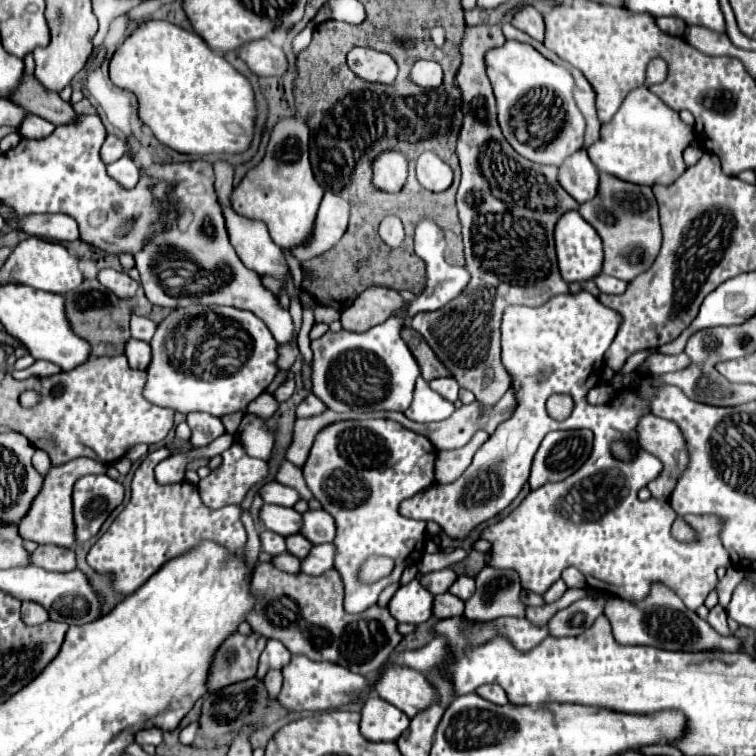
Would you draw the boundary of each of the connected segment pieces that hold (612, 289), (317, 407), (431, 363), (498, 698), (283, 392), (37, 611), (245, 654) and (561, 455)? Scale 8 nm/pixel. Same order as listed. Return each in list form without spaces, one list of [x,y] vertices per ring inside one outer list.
[[[604,273],[596,275],[594,283],[596,283],[596,287],[598,287],[602,293],[622,293],[622,291],[626,291],[626,283],[624,283],[624,281],[614,279],[614,277],[608,277],[608,275],[604,275]]]
[[[308,395],[298,407],[296,407],[296,417],[312,417],[312,415],[318,415],[326,409],[326,405],[316,397],[316,395]]]
[[[404,327],[402,329],[402,335],[406,335],[406,345],[410,347],[414,359],[418,361],[420,371],[422,371],[422,377],[426,381],[432,381],[432,379],[448,377],[450,375],[450,371],[438,361],[438,357],[432,353],[432,349],[428,347],[428,343],[424,341],[424,337],[418,331],[414,331],[412,327]]]
[[[482,685],[482,687],[476,689],[476,693],[480,697],[484,697],[486,701],[496,703],[496,705],[506,705],[508,703],[508,697],[506,697],[506,693],[500,685]]]
[[[286,379],[286,381],[274,391],[274,399],[276,399],[278,403],[282,403],[282,401],[286,401],[292,393],[294,393],[294,379]]]
[[[24,601],[22,603],[22,621],[26,625],[40,625],[40,623],[46,623],[48,621],[48,611],[38,605],[38,603],[30,603],[30,601]]]
[[[260,633],[230,635],[212,659],[212,671],[208,675],[208,693],[240,683],[256,675],[258,657],[266,647],[266,637]]]
[[[586,429],[552,431],[540,443],[532,471],[530,487],[536,489],[548,481],[562,481],[584,465],[592,451],[592,435]]]

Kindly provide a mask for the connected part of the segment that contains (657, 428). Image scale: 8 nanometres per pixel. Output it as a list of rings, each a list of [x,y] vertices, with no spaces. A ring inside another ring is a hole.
[[[652,413],[644,415],[640,419],[638,427],[638,445],[658,457],[664,465],[664,471],[658,479],[648,483],[648,489],[652,491],[652,497],[666,501],[676,485],[676,479],[680,477],[680,471],[686,469],[688,463],[688,453],[686,453],[686,443],[682,433],[678,431],[676,423],[660,419]]]

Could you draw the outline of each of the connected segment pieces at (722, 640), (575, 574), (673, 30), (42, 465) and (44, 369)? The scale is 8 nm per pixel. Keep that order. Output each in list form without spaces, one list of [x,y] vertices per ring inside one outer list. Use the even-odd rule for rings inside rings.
[[[652,583],[650,593],[636,603],[626,603],[626,599],[614,595],[604,595],[604,599],[604,615],[612,625],[614,639],[622,645],[650,645],[668,651],[710,651],[712,647],[718,647],[720,651],[742,649],[740,637],[722,637],[712,631],[712,627],[696,613],[688,611],[682,599],[670,587],[664,587],[664,583]]]
[[[568,567],[568,569],[564,569],[564,571],[562,571],[562,579],[564,579],[564,583],[570,585],[570,587],[586,585],[586,583],[584,583],[584,575],[582,575],[576,567]]]
[[[660,17],[660,19],[656,19],[656,23],[658,23],[658,27],[664,31],[664,33],[668,33],[668,35],[674,35],[674,37],[682,37],[684,35],[684,31],[686,31],[686,23],[684,23],[684,19],[674,19],[674,17]]]
[[[36,449],[32,463],[34,468],[43,476],[45,477],[51,467],[51,460],[48,457],[48,454],[41,449]]]
[[[34,361],[32,367],[24,369],[24,371],[12,371],[12,375],[16,379],[28,379],[28,377],[48,377],[52,373],[60,373],[60,367],[50,363],[50,361]]]

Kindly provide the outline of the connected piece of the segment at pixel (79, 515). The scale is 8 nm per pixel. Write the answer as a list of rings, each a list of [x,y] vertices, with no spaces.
[[[84,475],[74,485],[76,543],[92,539],[108,515],[122,503],[124,487],[108,475]]]

